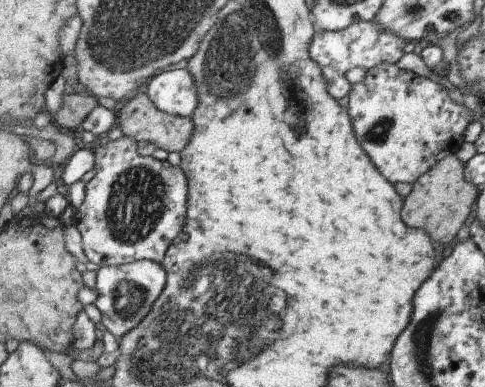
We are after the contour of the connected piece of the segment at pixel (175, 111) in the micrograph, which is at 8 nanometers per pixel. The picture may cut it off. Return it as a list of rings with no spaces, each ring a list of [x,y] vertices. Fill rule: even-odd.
[[[185,64],[158,73],[144,90],[158,109],[176,117],[192,119],[200,107],[196,79]]]

